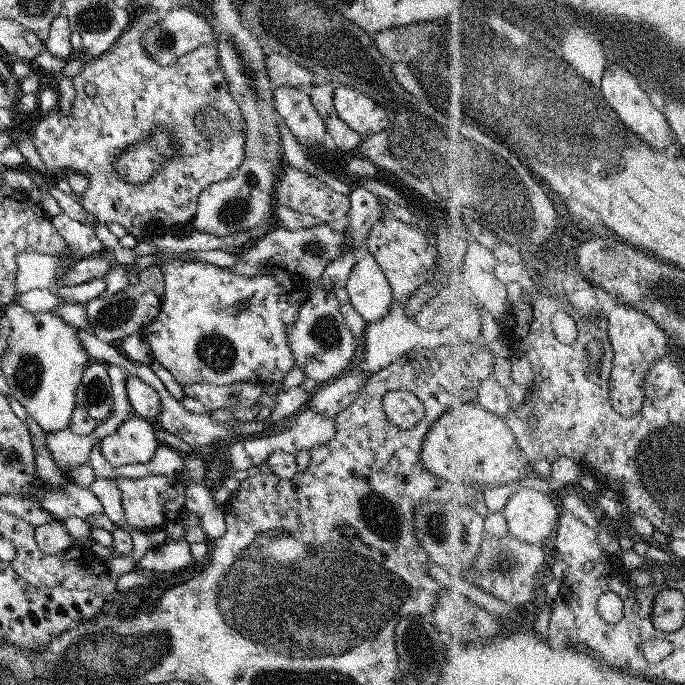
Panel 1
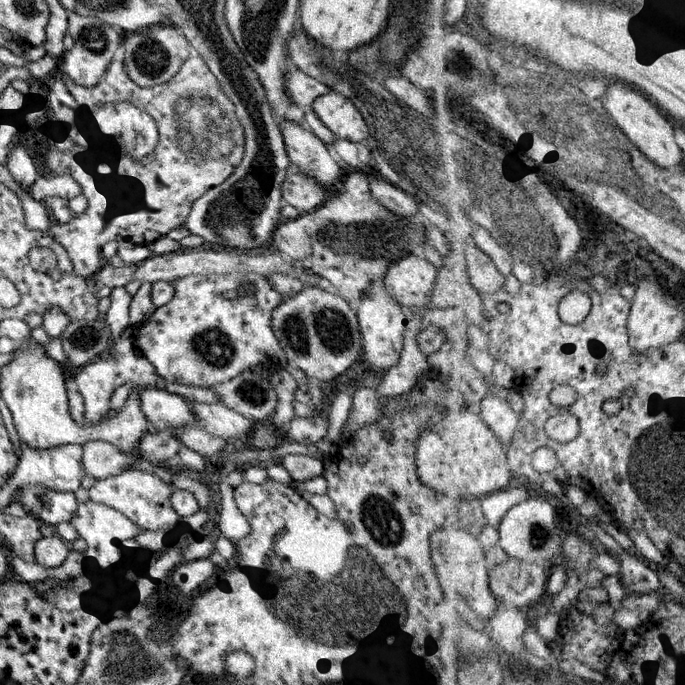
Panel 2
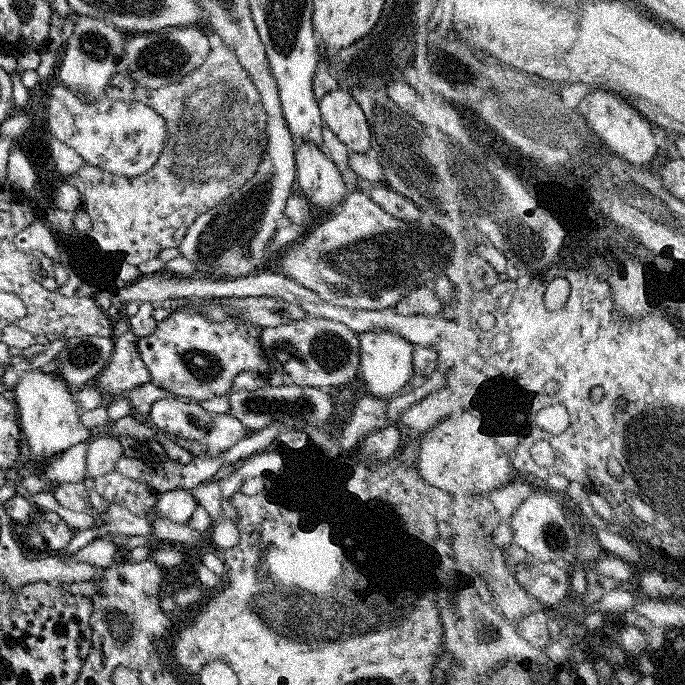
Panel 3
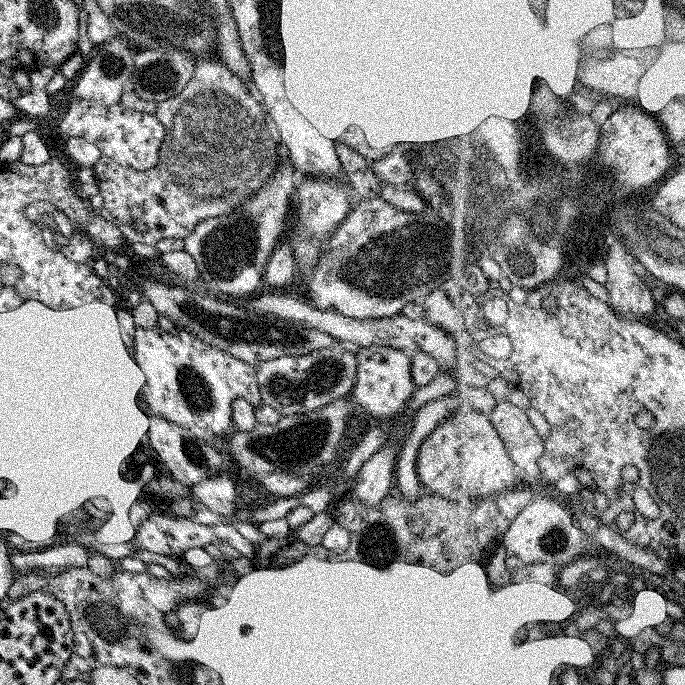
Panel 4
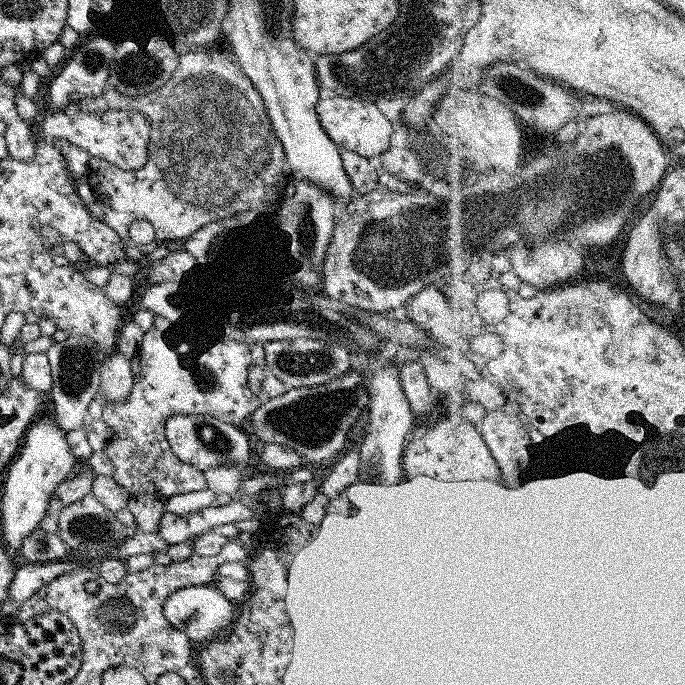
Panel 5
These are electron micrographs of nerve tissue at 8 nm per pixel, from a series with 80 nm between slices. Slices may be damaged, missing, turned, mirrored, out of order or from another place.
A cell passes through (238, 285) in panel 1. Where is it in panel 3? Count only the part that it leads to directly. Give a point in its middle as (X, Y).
(188, 355)

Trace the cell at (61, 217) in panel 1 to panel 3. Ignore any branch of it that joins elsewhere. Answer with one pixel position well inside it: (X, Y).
(217, 144)

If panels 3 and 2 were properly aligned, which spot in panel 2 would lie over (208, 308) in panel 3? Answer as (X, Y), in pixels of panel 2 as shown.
(218, 287)

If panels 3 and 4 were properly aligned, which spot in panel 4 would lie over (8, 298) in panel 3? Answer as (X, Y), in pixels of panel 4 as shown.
(10, 261)

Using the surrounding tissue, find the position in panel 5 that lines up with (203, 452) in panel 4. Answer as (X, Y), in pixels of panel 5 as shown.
(213, 427)

